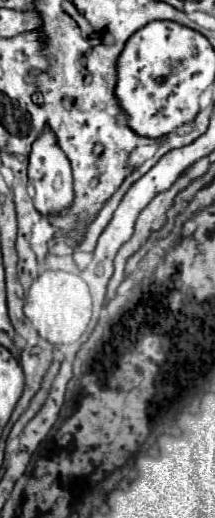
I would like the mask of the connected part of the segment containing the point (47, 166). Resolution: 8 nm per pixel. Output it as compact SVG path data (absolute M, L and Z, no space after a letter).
M46 128L42 136L32 144L32 154L30 154L30 164L28 164L28 178L30 184L36 188L34 196L34 206L42 216L52 216L52 214L64 214L70 210L74 202L74 188L72 188L72 170L70 162L56 144L54 134Z

